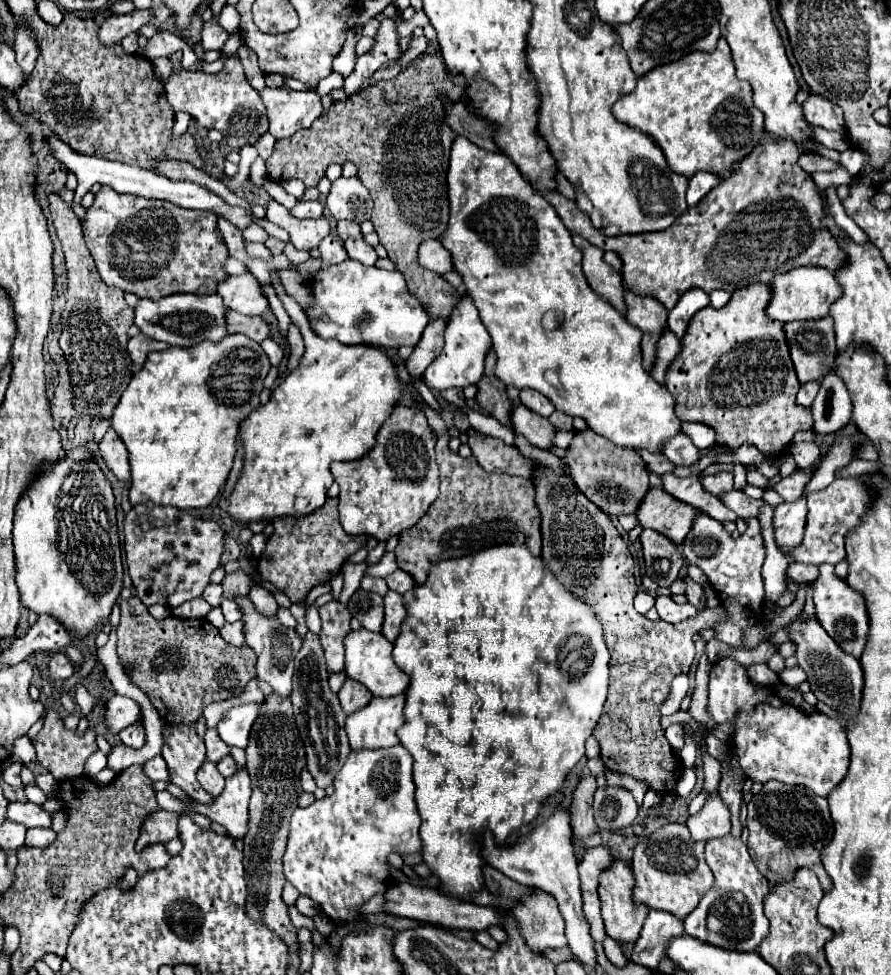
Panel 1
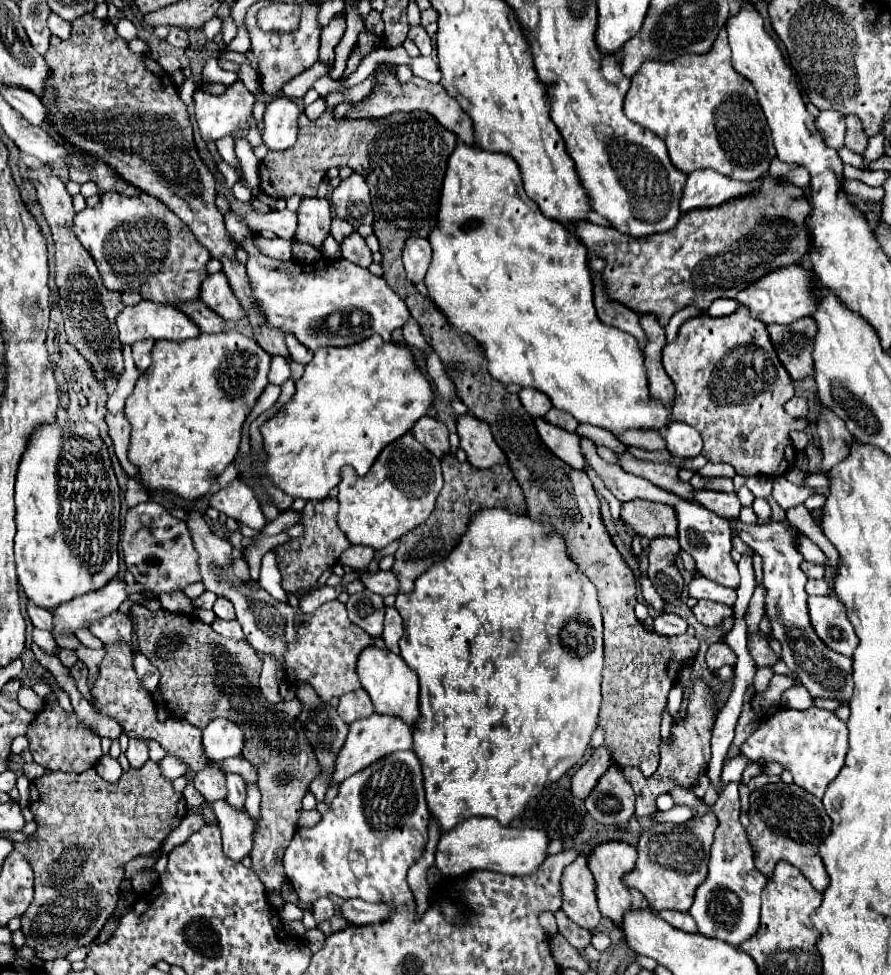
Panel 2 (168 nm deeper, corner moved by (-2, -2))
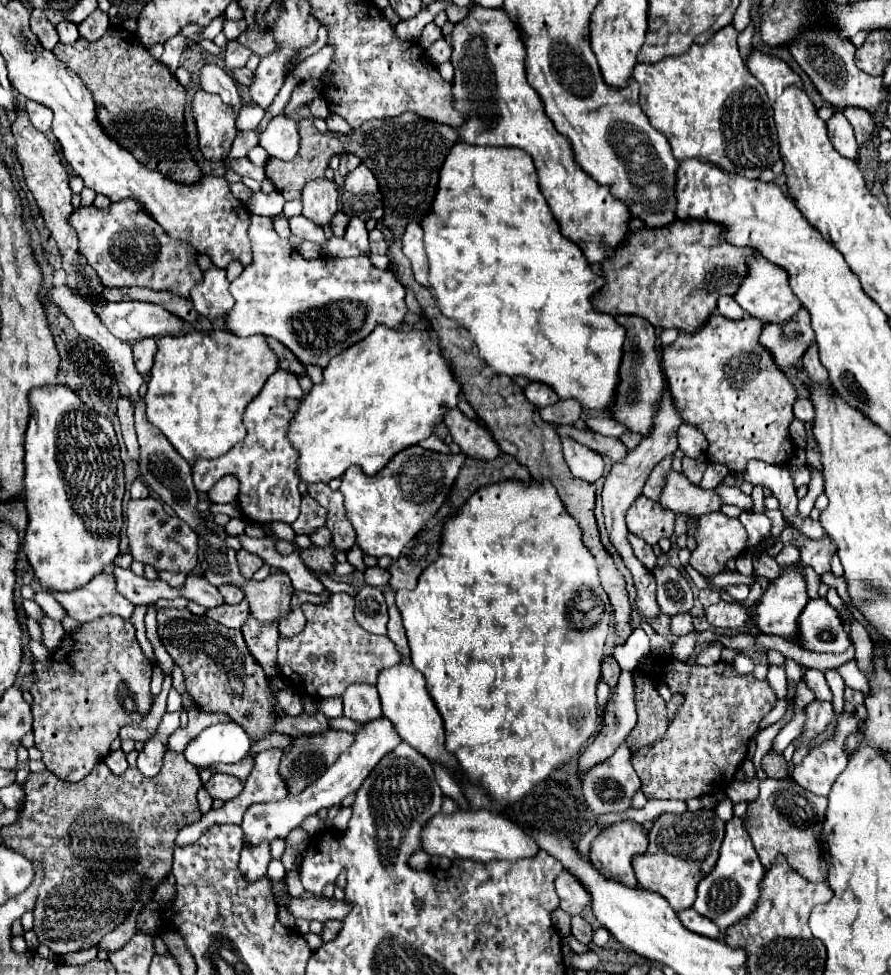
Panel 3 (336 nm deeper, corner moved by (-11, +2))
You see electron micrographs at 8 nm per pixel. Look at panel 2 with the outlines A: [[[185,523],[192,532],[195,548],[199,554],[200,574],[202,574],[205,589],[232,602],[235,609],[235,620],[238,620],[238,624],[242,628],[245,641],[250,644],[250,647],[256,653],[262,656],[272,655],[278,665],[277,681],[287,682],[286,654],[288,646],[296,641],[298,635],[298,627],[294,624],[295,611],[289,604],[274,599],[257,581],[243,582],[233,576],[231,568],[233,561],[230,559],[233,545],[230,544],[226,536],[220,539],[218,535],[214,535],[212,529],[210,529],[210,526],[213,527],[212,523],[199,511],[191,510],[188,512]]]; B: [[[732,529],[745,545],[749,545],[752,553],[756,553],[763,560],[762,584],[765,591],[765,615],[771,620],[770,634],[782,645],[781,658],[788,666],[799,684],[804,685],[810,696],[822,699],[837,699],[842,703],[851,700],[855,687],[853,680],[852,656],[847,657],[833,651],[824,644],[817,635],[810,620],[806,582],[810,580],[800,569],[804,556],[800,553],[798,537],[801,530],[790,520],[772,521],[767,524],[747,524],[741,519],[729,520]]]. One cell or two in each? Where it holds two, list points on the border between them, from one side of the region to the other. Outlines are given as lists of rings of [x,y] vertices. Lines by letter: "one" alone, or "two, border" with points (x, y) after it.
A: one
B: one

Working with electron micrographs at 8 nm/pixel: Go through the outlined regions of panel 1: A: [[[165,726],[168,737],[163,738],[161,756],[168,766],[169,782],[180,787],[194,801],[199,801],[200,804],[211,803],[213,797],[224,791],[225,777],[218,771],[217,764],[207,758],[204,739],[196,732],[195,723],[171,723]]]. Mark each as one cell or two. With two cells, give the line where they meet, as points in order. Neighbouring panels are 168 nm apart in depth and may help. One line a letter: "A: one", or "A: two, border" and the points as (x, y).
A: two, border (208, 759), (197, 769), (195, 776), (197, 782), (213, 796)

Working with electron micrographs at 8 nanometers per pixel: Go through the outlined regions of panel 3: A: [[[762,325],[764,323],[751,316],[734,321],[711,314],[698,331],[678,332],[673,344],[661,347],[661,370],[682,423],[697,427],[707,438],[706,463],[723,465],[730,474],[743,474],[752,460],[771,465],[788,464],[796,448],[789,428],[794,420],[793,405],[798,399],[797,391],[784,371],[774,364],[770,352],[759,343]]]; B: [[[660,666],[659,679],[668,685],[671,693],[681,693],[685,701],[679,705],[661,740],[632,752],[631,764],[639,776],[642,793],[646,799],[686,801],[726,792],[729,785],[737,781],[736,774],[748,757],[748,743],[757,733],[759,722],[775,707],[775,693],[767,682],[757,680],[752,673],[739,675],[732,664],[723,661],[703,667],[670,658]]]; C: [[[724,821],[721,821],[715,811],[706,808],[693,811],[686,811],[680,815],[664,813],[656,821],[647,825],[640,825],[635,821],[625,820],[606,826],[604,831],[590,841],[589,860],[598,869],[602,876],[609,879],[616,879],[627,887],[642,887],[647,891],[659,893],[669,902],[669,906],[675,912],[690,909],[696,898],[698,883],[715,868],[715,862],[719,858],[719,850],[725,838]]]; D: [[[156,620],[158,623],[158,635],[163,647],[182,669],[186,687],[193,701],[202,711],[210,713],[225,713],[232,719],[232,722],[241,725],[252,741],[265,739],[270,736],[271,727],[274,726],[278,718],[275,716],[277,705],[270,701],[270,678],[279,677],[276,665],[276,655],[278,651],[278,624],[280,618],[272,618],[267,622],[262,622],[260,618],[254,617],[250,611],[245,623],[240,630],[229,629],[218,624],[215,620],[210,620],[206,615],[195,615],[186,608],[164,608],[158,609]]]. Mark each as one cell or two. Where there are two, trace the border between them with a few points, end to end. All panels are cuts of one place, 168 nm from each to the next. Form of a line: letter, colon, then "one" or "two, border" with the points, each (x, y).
A: one
B: one
C: two, border (648, 827), (646, 829), (646, 849), (643, 852), (637, 853), (631, 860), (638, 885)
D: two, border (240, 630), (249, 654), (269, 678)

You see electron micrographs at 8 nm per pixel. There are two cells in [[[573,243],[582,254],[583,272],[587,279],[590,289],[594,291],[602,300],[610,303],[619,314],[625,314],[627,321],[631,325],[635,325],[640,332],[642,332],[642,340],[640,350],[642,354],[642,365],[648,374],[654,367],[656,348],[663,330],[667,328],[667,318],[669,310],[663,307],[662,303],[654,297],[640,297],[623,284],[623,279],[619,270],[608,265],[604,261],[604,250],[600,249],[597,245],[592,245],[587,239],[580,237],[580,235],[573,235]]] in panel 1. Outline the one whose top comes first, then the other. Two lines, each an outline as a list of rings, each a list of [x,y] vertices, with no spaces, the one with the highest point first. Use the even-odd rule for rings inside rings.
[[[573,235],[573,243],[582,254],[583,272],[590,289],[610,303],[619,314],[627,313],[624,284],[619,270],[604,261],[604,250],[592,245],[580,235]]]
[[[624,285],[624,299],[626,300],[627,321],[635,325],[642,332],[640,350],[642,365],[648,374],[654,367],[656,348],[663,330],[667,328],[669,310],[654,297],[640,297]]]

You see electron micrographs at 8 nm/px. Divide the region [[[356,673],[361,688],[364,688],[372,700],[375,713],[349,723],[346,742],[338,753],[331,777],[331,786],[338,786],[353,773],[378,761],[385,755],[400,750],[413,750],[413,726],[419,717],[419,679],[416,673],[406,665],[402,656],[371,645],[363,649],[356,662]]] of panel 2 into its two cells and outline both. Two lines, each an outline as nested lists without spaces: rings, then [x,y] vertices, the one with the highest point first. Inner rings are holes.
[[[376,645],[368,646],[358,656],[356,673],[361,688],[368,693],[376,713],[395,715],[402,718],[408,726],[414,726],[419,717],[419,679],[400,654],[387,648],[380,649]]]
[[[372,713],[372,715],[349,723],[348,736],[346,742],[338,753],[334,764],[334,771],[331,777],[331,786],[338,786],[341,781],[347,780],[353,773],[357,773],[368,765],[378,761],[385,755],[395,753],[400,750],[413,750],[413,728],[395,715],[381,715]]]

